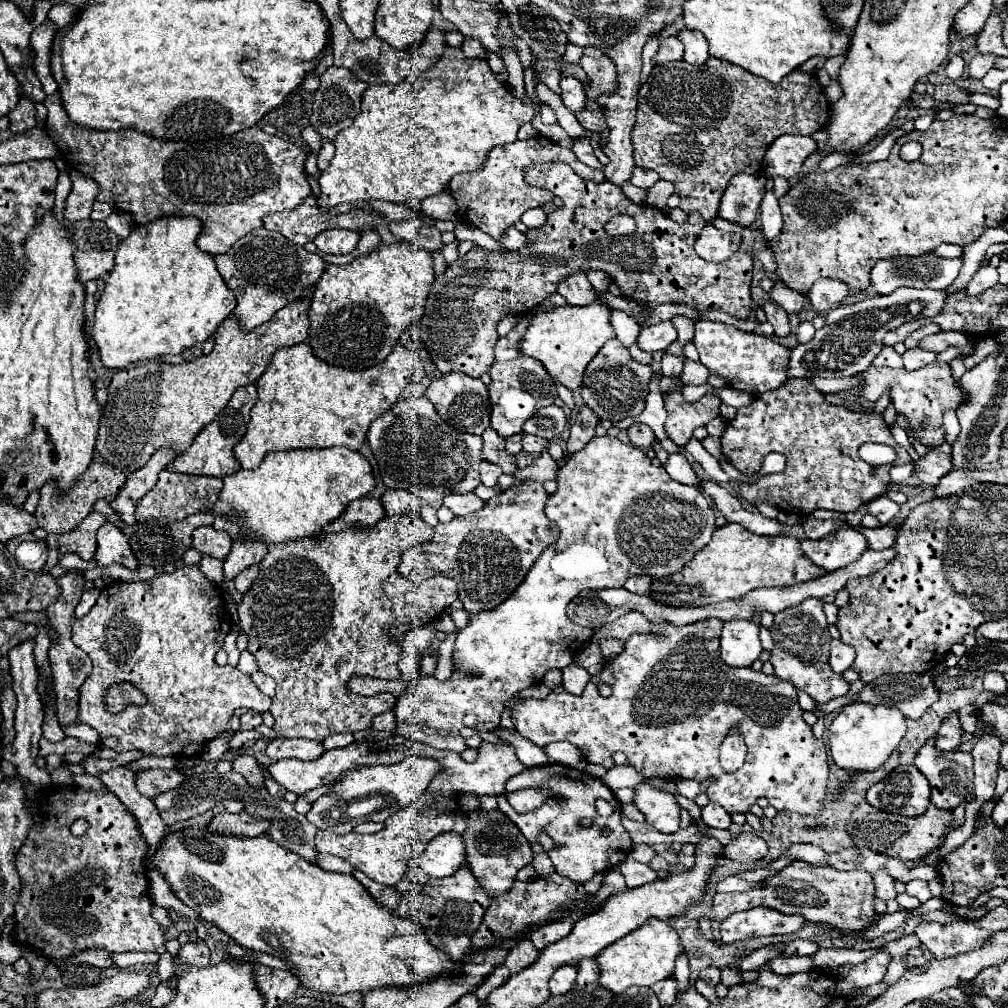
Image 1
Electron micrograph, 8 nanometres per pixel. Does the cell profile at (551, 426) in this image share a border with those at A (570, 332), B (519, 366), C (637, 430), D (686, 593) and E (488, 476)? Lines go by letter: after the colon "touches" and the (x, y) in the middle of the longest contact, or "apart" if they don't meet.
A: apart
B: touches (533, 414)
C: apart
D: apart
E: apart

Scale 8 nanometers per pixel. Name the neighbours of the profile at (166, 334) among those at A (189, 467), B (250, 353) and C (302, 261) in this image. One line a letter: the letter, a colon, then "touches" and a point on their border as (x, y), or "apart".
A: apart
B: touches (221, 323)
C: touches (225, 282)

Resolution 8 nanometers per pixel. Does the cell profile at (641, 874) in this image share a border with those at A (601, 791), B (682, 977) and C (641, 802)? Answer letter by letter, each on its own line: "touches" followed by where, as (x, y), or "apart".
A: touches (621, 862)
B: apart
C: apart

